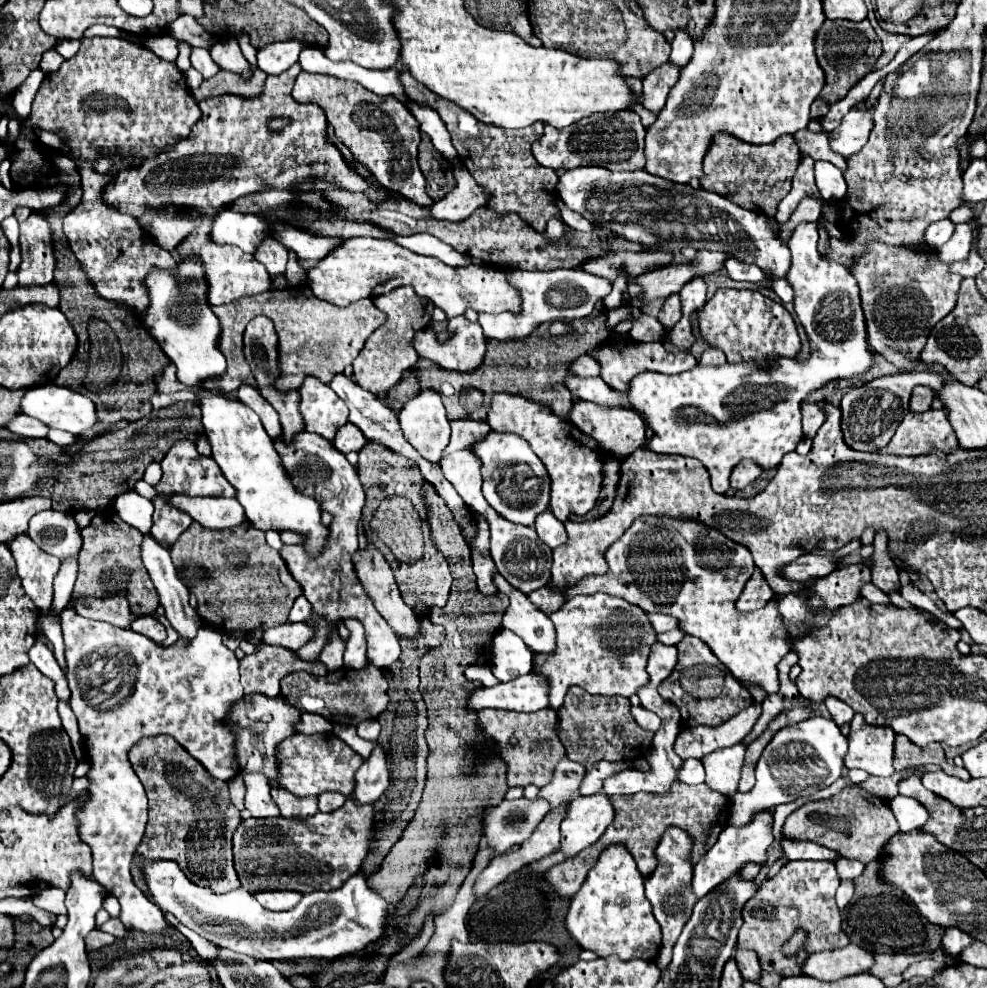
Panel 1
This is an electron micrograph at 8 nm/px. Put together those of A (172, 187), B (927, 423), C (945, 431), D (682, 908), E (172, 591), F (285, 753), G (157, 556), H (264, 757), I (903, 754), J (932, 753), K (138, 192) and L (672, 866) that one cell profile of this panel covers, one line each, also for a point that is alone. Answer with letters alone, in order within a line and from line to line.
A K
B C
D L
E G
F
H
I J

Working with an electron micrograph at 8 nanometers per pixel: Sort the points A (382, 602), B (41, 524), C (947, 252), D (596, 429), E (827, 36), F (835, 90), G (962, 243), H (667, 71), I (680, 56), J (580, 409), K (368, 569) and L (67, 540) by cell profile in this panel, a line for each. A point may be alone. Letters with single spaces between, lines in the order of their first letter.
A K
B L
C G
D J
E F
H
I

